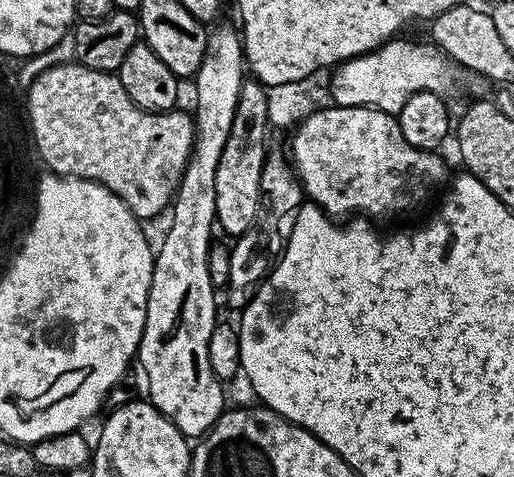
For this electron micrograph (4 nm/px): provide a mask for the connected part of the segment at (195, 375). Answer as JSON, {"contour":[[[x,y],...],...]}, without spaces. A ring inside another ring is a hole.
{"contour":[[[228,25],[211,30],[207,37],[204,57],[194,76],[196,85],[196,111],[194,147],[189,163],[178,182],[178,189],[170,207],[170,223],[166,235],[154,256],[152,283],[149,287],[146,304],[144,331],[136,354],[146,373],[148,385],[147,398],[150,403],[173,423],[182,435],[188,439],[197,439],[214,425],[216,419],[225,412],[224,385],[212,371],[208,360],[208,340],[212,328],[218,322],[216,315],[216,288],[208,275],[207,255],[212,244],[212,231],[215,226],[216,209],[216,166],[224,149],[225,140],[232,129],[232,120],[239,102],[242,82],[246,79],[245,53],[242,52],[241,36]]]}

